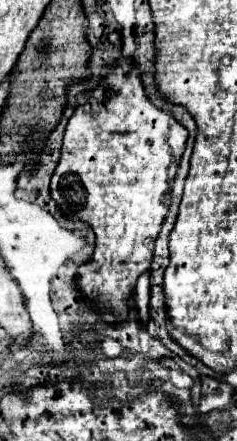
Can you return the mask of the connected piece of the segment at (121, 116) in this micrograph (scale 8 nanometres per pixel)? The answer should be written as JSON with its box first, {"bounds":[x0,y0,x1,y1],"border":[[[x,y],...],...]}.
{"bounds":[51,65,187,323],"border":[[[111,65],[103,67],[103,73],[99,85],[85,93],[87,103],[77,105],[67,123],[61,159],[51,177],[51,197],[69,219],[83,219],[93,227],[97,237],[95,253],[87,265],[79,267],[77,289],[83,297],[99,303],[103,321],[121,323],[127,319],[129,297],[135,291],[137,277],[151,265],[153,245],[169,209],[169,189],[185,151],[187,129],[173,117],[173,113],[151,103],[143,87],[143,75],[137,67],[123,73],[121,65]]]}

